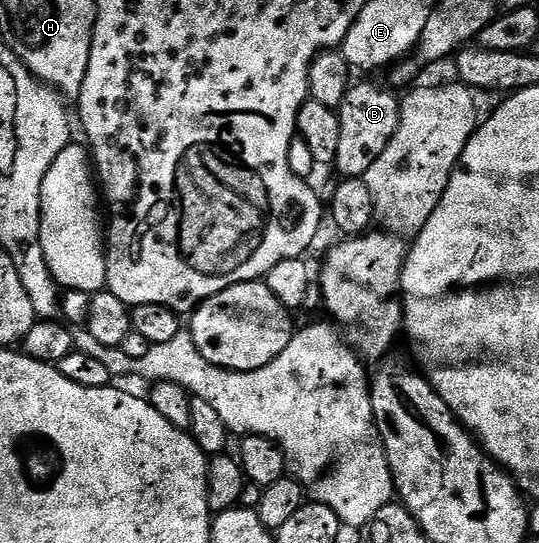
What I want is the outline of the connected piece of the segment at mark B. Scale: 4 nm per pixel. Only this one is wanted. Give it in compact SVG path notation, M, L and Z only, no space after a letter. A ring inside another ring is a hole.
M357 83L350 86L341 102L339 114L339 153L335 170L346 179L359 179L378 160L399 127L401 99L377 83Z

